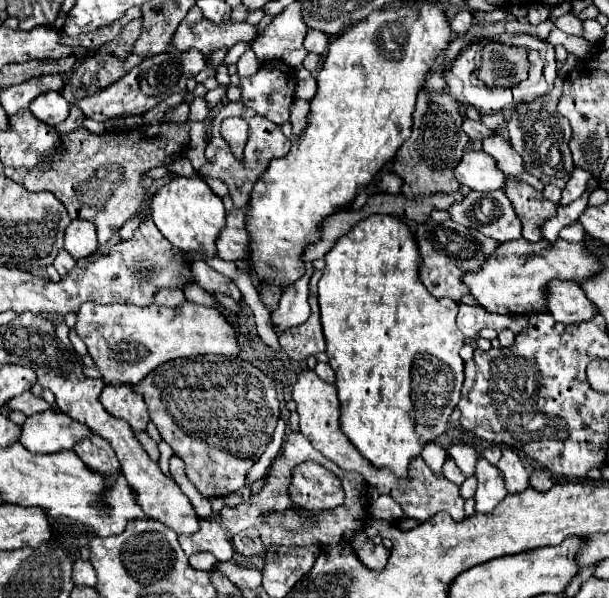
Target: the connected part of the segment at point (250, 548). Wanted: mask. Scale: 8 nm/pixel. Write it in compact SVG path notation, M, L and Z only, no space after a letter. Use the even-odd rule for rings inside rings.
M245 529L237 535L233 535L231 541L233 541L235 551L239 551L243 555L255 555L255 553L261 553L265 549L265 545L261 543L259 533L255 529Z

